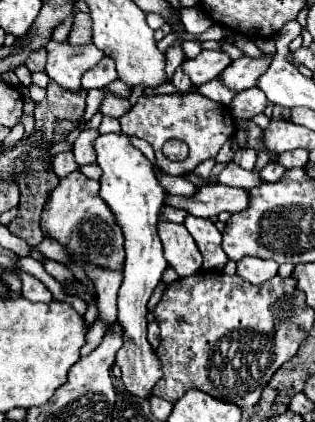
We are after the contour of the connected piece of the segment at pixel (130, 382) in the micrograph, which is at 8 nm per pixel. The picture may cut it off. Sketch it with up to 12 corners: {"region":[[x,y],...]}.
{"region":[[122,133],[94,143],[100,197],[124,231],[116,355],[126,389],[152,397],[160,359],[148,299],[168,267],[166,191]]}

